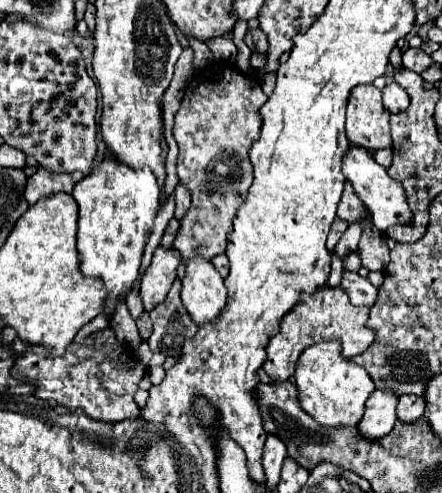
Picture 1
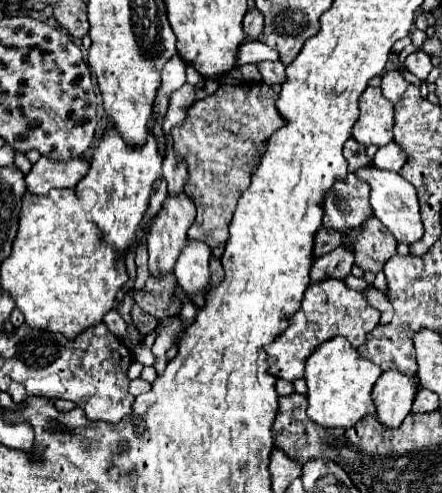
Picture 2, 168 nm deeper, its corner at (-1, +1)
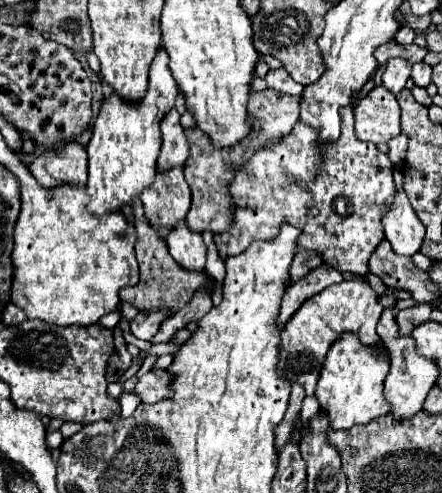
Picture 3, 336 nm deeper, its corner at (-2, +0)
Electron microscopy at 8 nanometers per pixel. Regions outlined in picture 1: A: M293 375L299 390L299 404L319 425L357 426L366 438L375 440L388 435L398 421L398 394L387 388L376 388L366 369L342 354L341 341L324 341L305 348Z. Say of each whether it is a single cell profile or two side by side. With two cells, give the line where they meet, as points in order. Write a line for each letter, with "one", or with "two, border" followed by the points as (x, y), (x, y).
A: two, border (375, 387), (364, 404), (363, 415), (357, 425)

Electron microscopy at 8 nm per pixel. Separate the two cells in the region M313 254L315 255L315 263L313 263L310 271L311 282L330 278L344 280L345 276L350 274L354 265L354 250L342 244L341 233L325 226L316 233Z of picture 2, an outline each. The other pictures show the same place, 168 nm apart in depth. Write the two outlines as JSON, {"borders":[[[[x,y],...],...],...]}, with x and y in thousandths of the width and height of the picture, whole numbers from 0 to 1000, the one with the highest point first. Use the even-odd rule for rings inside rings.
{"borders":[[[[733,458],[729,465],[722,465],[719,473],[715,473],[708,515],[713,517],[713,523],[722,523],[771,497],[771,473]]],[[[774,495],[753,509],[713,523],[713,533],[704,542],[704,572],[722,572],[740,566],[778,568],[790,558],[801,538],[801,507]]]]}

